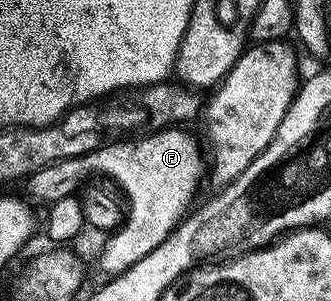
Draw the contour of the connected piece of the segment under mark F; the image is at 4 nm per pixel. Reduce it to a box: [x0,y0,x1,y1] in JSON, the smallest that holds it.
[24,126,204,277]

